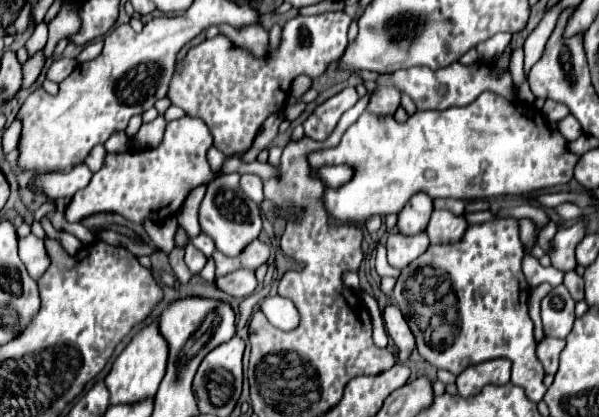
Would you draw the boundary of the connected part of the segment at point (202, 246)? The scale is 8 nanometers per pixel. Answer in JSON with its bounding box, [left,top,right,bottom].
[192,234,216,258]

